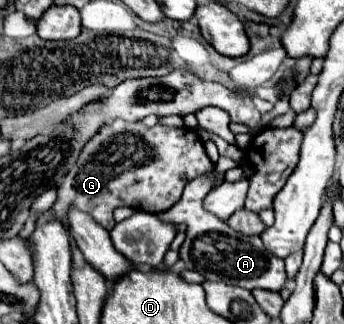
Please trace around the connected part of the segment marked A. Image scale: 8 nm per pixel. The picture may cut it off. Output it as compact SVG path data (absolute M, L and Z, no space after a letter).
M213 166L211 172L191 180L183 190L181 200L175 206L171 206L167 212L163 212L167 222L183 222L187 226L187 238L179 250L181 260L189 270L197 270L205 278L215 282L227 282L233 286L241 286L245 290L255 290L255 288L275 290L275 292L283 290L287 284L285 262L263 248L261 236L245 236L235 230L229 230L227 222L223 222L221 218L217 218L215 214L203 208L203 198L211 192L215 180L217 176Z

